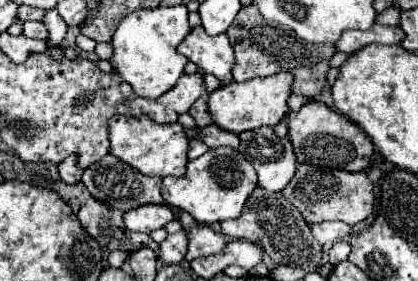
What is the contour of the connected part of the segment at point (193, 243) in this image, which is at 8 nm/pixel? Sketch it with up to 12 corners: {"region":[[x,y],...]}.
{"region":[[206,224],[188,234],[188,262],[220,254],[224,236]]}

